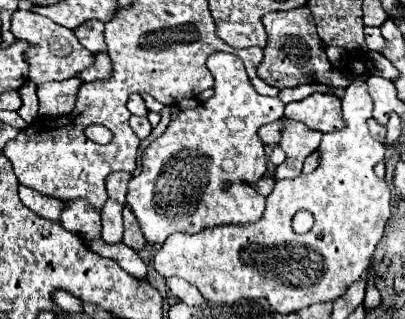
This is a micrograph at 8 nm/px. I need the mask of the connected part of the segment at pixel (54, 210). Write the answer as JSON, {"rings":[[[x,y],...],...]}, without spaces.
{"rings":[[[20,185],[18,193],[20,193],[22,203],[26,207],[30,207],[36,215],[40,215],[44,219],[50,219],[50,221],[60,219],[60,211],[64,211],[64,201],[48,197],[48,195],[40,195],[38,191],[32,191],[32,189],[24,187],[24,185]]]}

